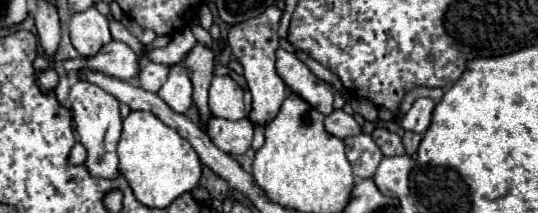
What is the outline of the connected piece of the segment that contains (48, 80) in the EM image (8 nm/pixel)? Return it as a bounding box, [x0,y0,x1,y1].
[37,68,59,92]

